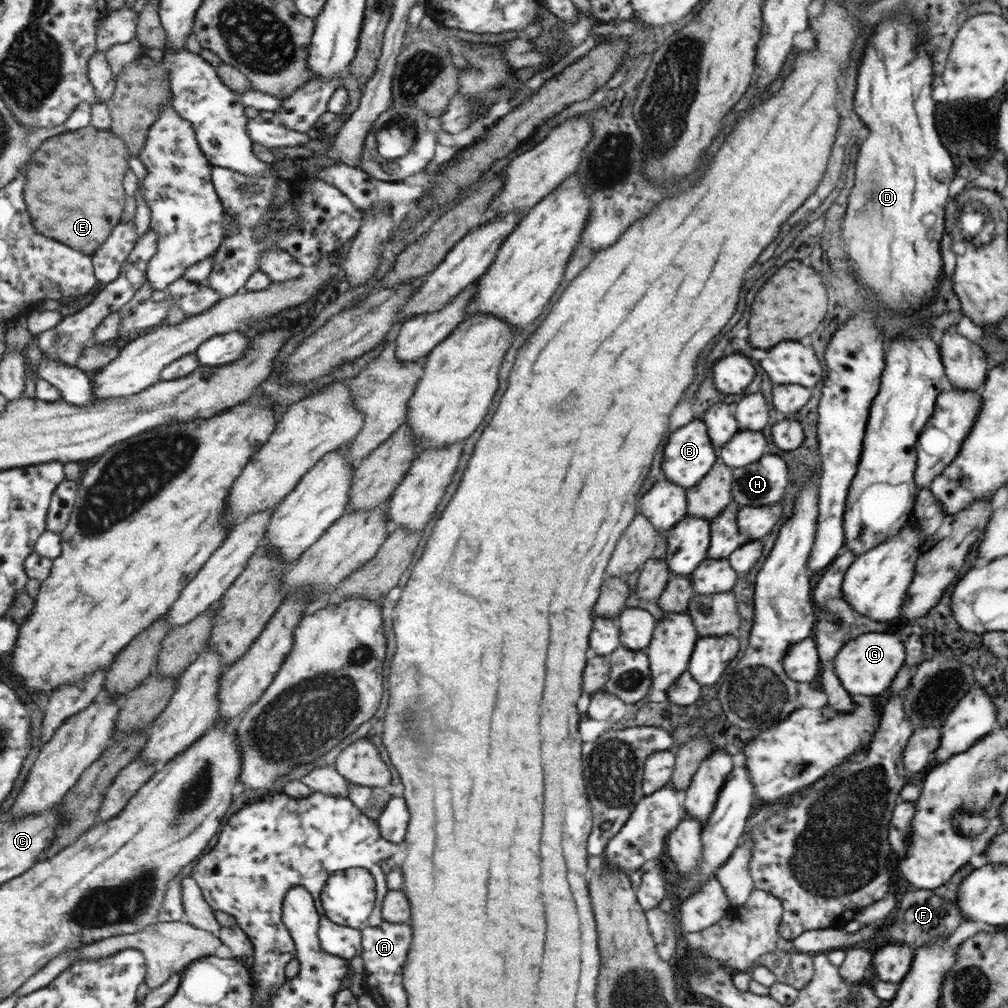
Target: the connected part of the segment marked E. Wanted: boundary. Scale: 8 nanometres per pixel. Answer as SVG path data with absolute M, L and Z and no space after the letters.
M138 59L132 62L116 79L116 90L108 106L112 112L112 129L100 130L90 125L77 131L49 138L32 156L31 168L24 195L32 223L36 230L51 239L93 256L95 251L112 235L125 216L127 203L125 177L131 156L139 156L153 124L161 118L161 111L173 106L172 83L169 69L160 64L146 64Z

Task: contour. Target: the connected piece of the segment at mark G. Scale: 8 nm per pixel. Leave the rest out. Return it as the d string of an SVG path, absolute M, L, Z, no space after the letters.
M869 632L849 640L837 652L837 656L833 658L833 666L835 666L833 672L849 695L863 694L863 696L877 697L877 694L881 694L891 684L903 660L905 660L903 644L897 636Z

